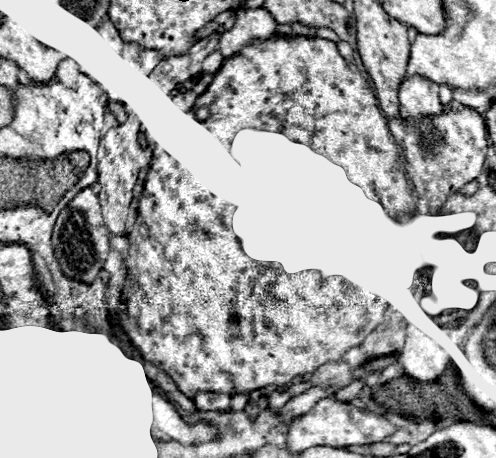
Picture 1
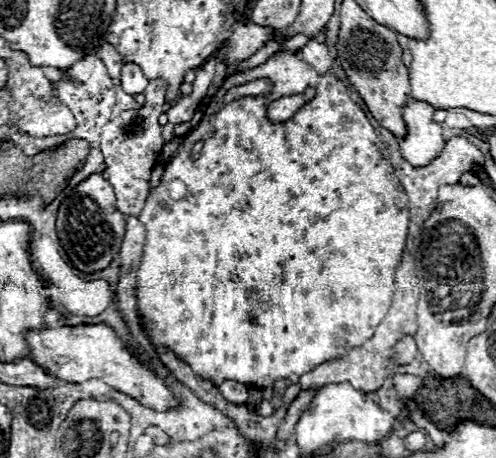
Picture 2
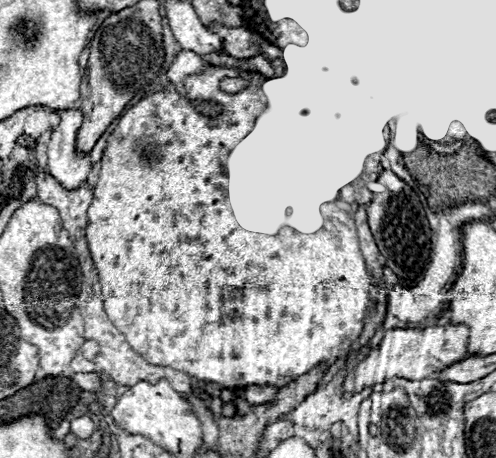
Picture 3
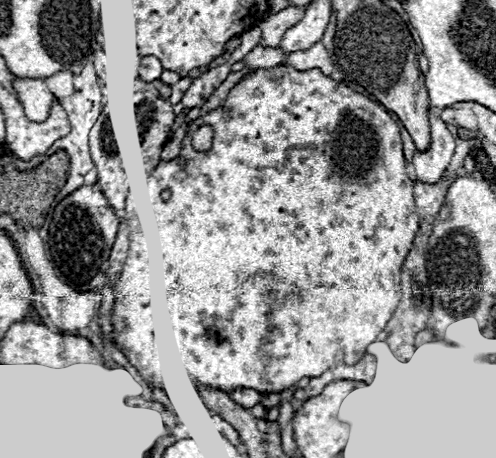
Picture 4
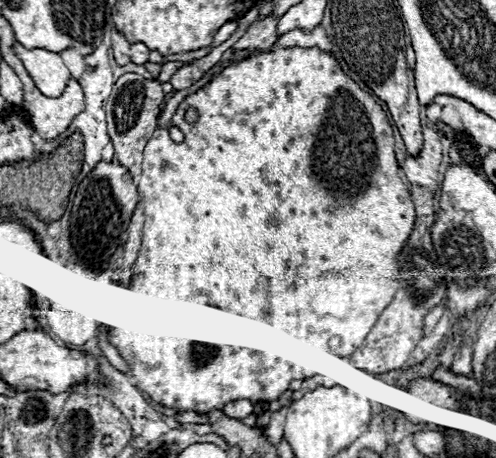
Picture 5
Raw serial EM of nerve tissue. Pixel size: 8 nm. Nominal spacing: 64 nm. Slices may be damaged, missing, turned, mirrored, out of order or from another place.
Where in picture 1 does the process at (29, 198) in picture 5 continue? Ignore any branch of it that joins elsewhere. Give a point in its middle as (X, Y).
(9, 183)

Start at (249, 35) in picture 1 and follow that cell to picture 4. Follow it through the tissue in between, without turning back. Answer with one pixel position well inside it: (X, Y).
(272, 28)

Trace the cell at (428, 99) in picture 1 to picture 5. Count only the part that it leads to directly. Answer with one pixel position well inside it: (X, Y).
(421, 171)

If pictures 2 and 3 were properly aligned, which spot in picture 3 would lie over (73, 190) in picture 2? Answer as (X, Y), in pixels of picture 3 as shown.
(407, 185)

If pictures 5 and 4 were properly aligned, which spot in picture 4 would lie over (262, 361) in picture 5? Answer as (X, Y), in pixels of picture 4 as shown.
(273, 353)

